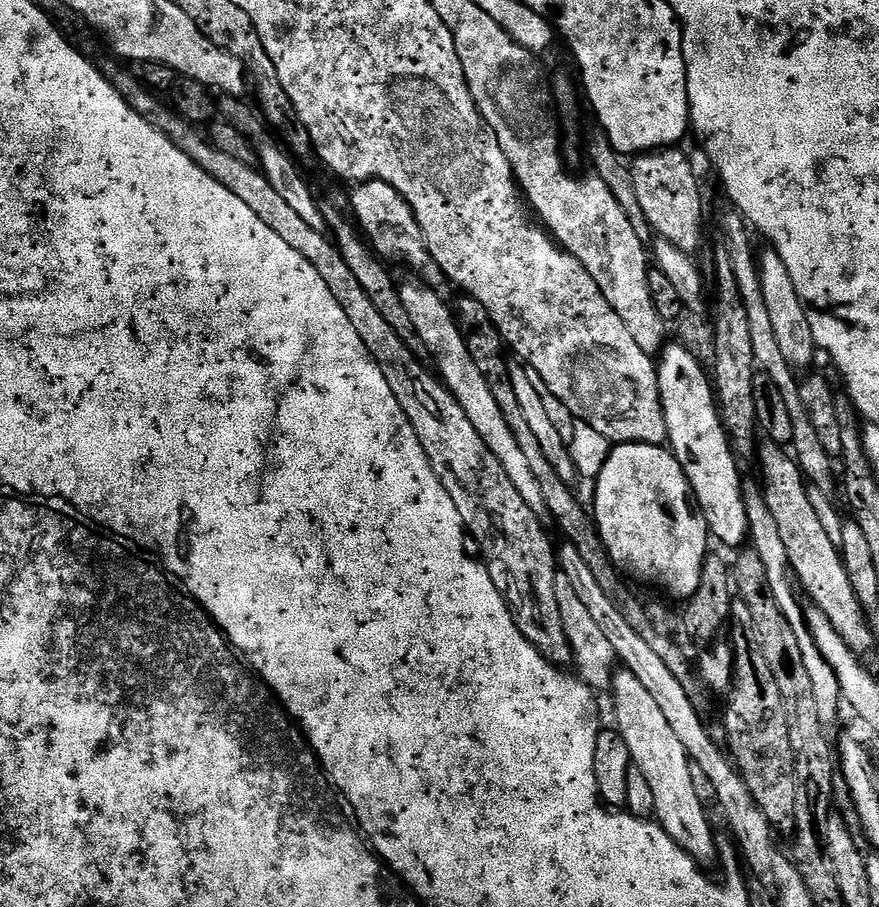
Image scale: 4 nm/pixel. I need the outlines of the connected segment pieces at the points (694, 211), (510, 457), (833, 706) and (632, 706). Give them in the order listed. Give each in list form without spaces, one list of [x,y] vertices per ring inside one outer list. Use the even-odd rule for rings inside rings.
[[[673,146],[637,155],[630,164],[632,181],[634,194],[638,194],[638,206],[642,206],[642,214],[646,214],[653,233],[678,246],[678,250],[696,254],[704,240],[704,196],[691,162],[680,150]]]
[[[408,280],[399,285],[402,306],[406,306],[406,314],[410,314],[410,322],[414,322],[414,330],[418,338],[422,338],[422,346],[426,346],[439,379],[444,381],[450,394],[454,394],[458,406],[462,406],[466,418],[470,418],[470,423],[474,425],[474,430],[478,430],[478,438],[482,438],[482,442],[490,446],[490,454],[494,454],[494,458],[502,462],[502,470],[506,470],[506,475],[510,477],[510,482],[514,482],[518,494],[522,494],[526,506],[530,506],[536,516],[547,517],[549,513],[546,501],[542,498],[542,486],[538,486],[538,478],[534,478],[534,470],[530,470],[526,454],[522,454],[522,446],[518,446],[514,430],[510,430],[501,408],[498,407],[486,374],[478,370],[478,362],[474,362],[466,346],[466,338],[462,334],[455,311],[436,293],[439,291],[435,287],[416,280]]]
[[[745,475],[742,480],[750,544],[762,558],[762,566],[766,566],[766,578],[770,582],[770,590],[773,592],[775,600],[778,601],[778,607],[786,617],[786,622],[790,622],[790,630],[798,641],[798,647],[802,649],[802,659],[814,686],[818,718],[832,722],[832,719],[839,714],[840,708],[842,709],[838,678],[835,676],[834,670],[830,668],[830,663],[822,658],[822,653],[818,650],[818,646],[815,645],[814,638],[811,637],[810,630],[807,628],[806,608],[805,605],[800,605],[801,597],[798,595],[798,588],[794,583],[792,567],[786,558],[786,546],[782,543],[777,524],[774,523],[774,514],[770,514],[770,506],[766,506],[761,481],[755,475],[752,476]],[[796,592],[798,597],[796,597]]]
[[[627,670],[617,671],[612,680],[610,696],[613,706],[616,707],[615,731],[619,732],[622,742],[626,742],[626,747],[630,750],[632,767],[642,770],[642,775],[645,776],[646,783],[654,794],[655,823],[664,828],[666,834],[670,834],[670,838],[674,838],[676,845],[689,852],[697,864],[709,866],[708,864],[717,863],[718,843],[716,844],[716,836],[712,833],[712,824],[704,813],[707,812],[706,806],[698,802],[698,793],[694,790],[694,782],[690,778],[692,761],[688,758],[686,746],[682,746],[681,740],[666,723],[666,717],[663,716],[654,697],[642,687],[642,682],[638,682],[638,678],[634,678],[634,674],[630,674]]]

